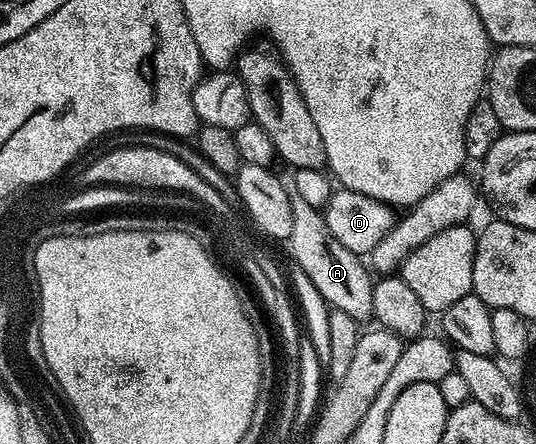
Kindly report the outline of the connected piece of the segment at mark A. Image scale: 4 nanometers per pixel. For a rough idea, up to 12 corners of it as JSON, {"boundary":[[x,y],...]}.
{"boundary":[[290,193],[290,256],[331,309],[372,317],[372,272]]}

